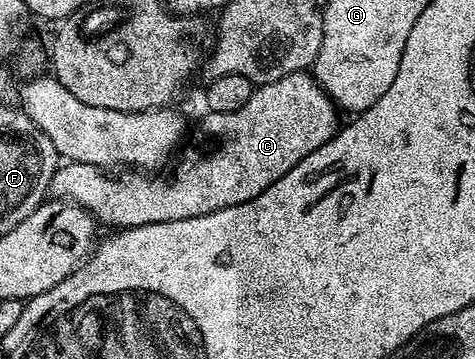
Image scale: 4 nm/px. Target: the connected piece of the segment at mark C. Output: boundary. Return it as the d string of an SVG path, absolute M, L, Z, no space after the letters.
M297 70L288 76L284 76L275 82L263 82L255 85L252 96L248 96L248 101L240 108L236 108L236 112L209 112L205 115L202 126L206 129L206 134L210 138L214 138L214 142L218 147L206 155L198 146L190 146L186 151L183 149L177 155L174 166L174 178L158 178L162 176L151 176L146 172L122 172L119 178L109 178L107 171L101 166L93 166L92 164L84 164L83 162L67 161L65 164L59 165L56 173L50 181L49 193L58 200L64 202L75 202L78 206L82 206L91 214L99 223L104 222L110 228L125 228L128 226L143 226L144 224L152 224L153 222L171 222L172 220L184 220L185 218L195 218L196 216L204 216L211 214L217 210L223 210L229 206L236 204L244 204L248 200L252 200L256 196L260 196L260 192L264 192L264 188L268 188L272 184L276 184L276 180L280 180L280 176L284 176L284 172L292 172L292 168L296 168L296 164L300 164L300 160L304 160L304 156L308 156L308 152L316 152L316 148L320 148L320 144L324 144L333 134L337 134L340 129L340 111L335 106L334 101L326 95L324 88L314 79L313 73Z

